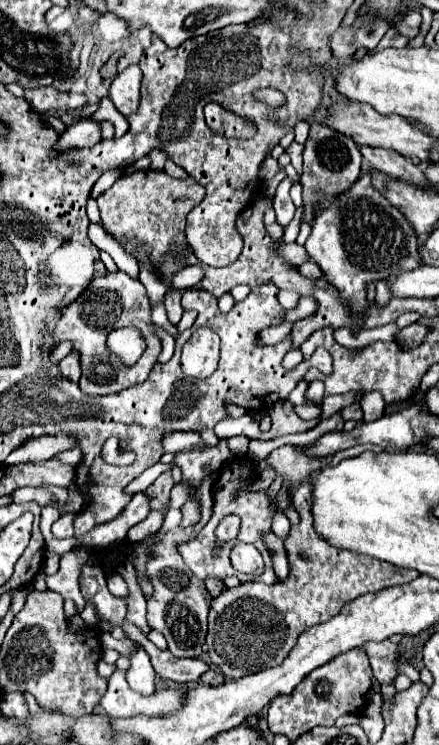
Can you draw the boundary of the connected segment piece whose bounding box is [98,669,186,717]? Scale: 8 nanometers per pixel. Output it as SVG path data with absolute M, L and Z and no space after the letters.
M116 669L98 707L110 717L162 717L180 711L180 707L184 707L184 695L186 691L178 687L166 687L152 695L140 695L128 687L124 671Z

